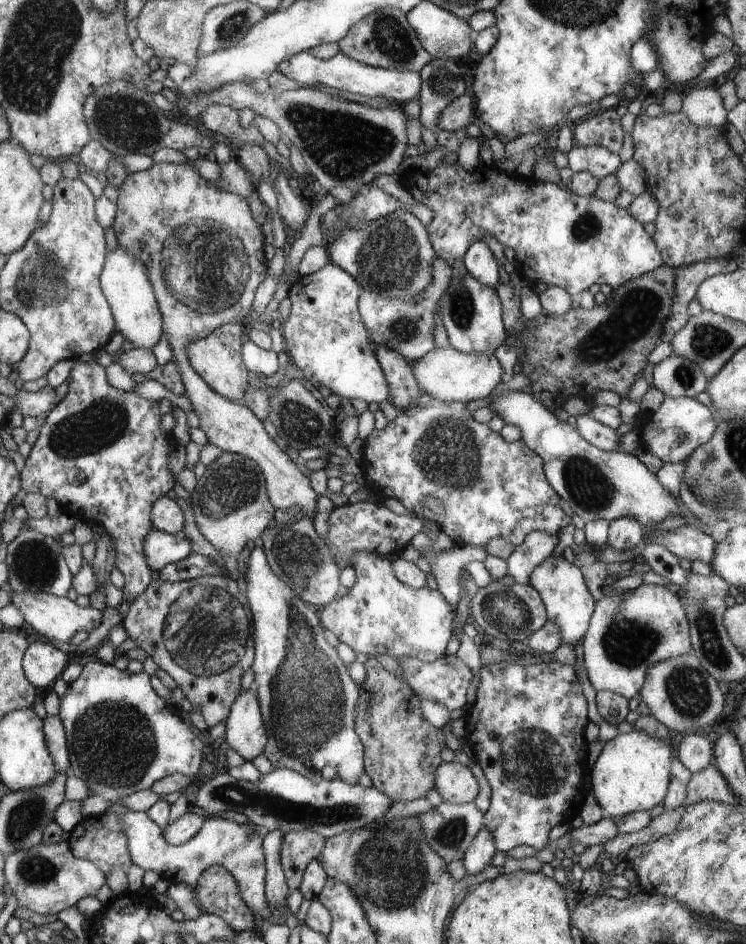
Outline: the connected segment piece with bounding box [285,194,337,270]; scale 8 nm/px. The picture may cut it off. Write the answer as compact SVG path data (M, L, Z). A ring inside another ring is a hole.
M331 194L325 195L317 205L311 206L311 214L306 220L302 233L292 239L293 244L289 248L289 254L285 257L285 264L289 269L298 268L305 252L316 244L321 245L325 242L322 232L322 217L326 211L333 209L337 205L337 200Z

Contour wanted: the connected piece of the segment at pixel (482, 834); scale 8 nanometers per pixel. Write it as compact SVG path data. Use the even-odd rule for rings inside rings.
M484 825L480 832L476 833L471 845L461 858L463 860L466 874L476 874L490 864L496 852L495 840L492 831Z

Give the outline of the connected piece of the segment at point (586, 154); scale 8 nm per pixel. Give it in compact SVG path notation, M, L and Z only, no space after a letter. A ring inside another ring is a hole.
M574 145L574 148L567 152L567 161L572 172L588 171L598 180L615 174L623 163L617 154L604 147L580 145Z

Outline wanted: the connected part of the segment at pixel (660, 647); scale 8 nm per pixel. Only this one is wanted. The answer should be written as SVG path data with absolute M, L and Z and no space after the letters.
M640 585L626 594L604 597L595 602L588 630L583 636L583 665L595 690L610 691L630 700L640 692L649 666L657 662L693 652L687 614L675 587Z

